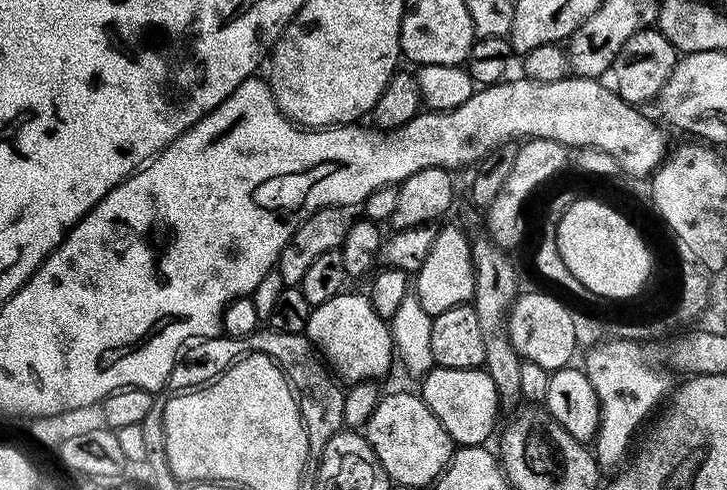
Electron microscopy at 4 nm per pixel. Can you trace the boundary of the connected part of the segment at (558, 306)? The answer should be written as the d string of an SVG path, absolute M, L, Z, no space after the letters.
M542 292L521 293L509 311L508 333L510 342L521 359L536 363L540 368L553 372L567 367L580 334L572 322L573 311L558 299Z

